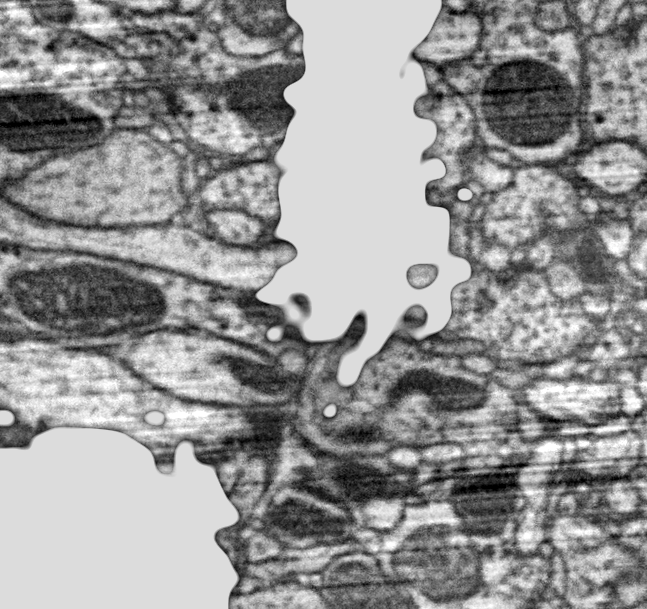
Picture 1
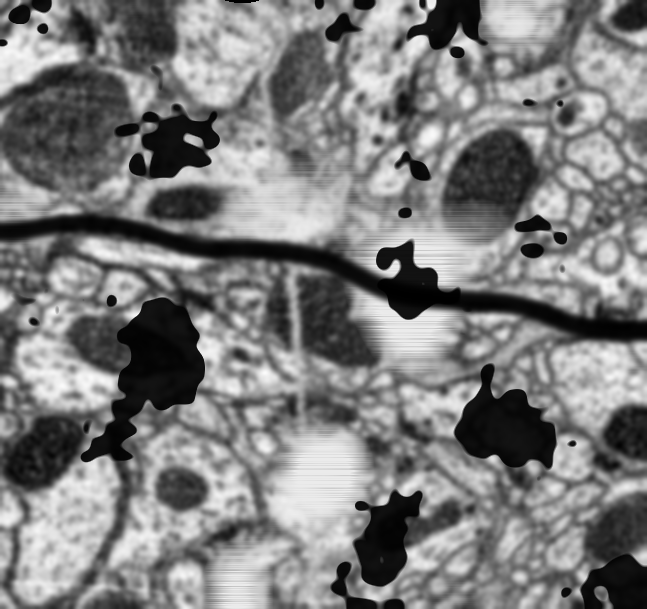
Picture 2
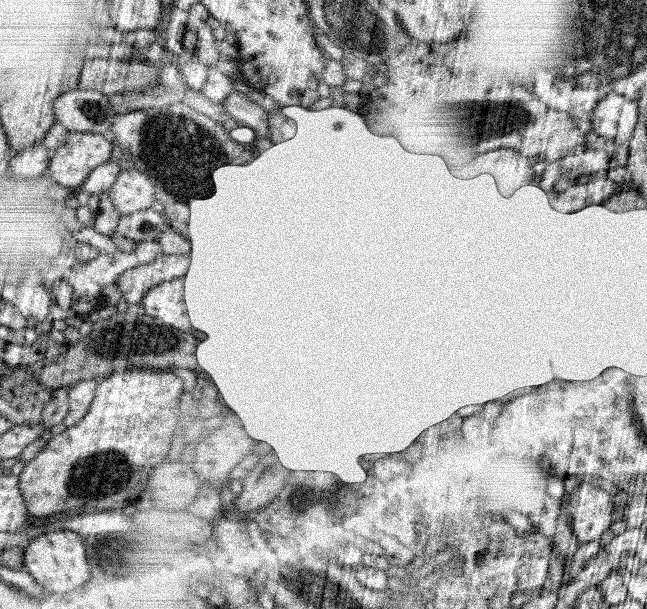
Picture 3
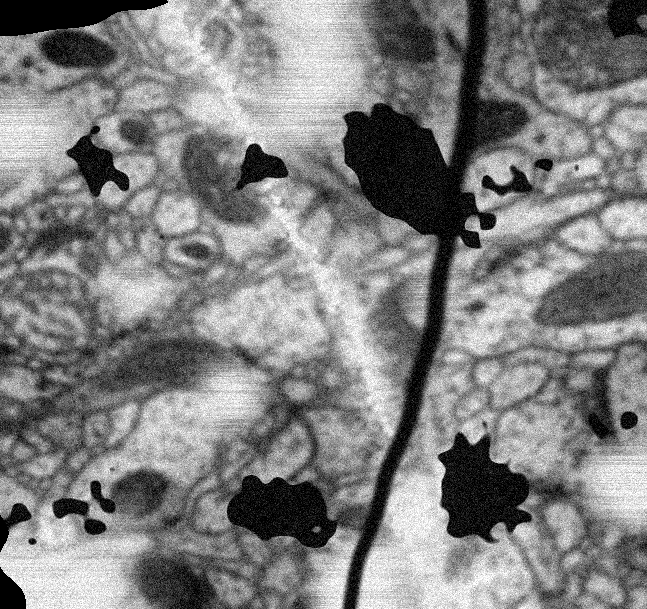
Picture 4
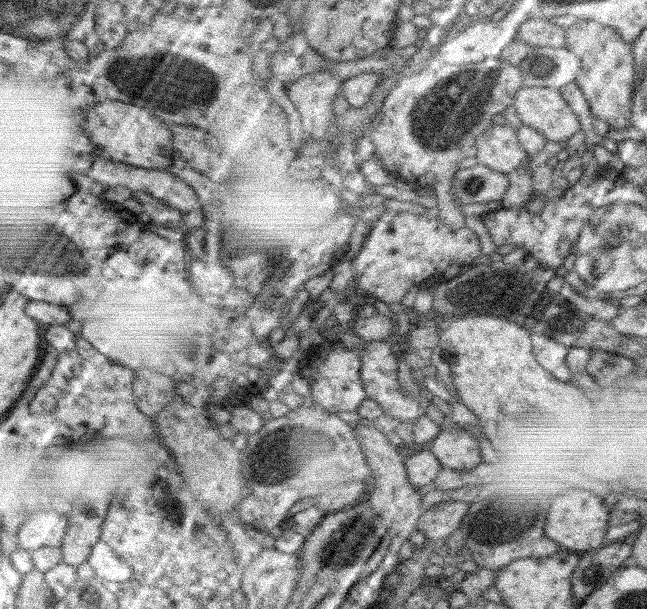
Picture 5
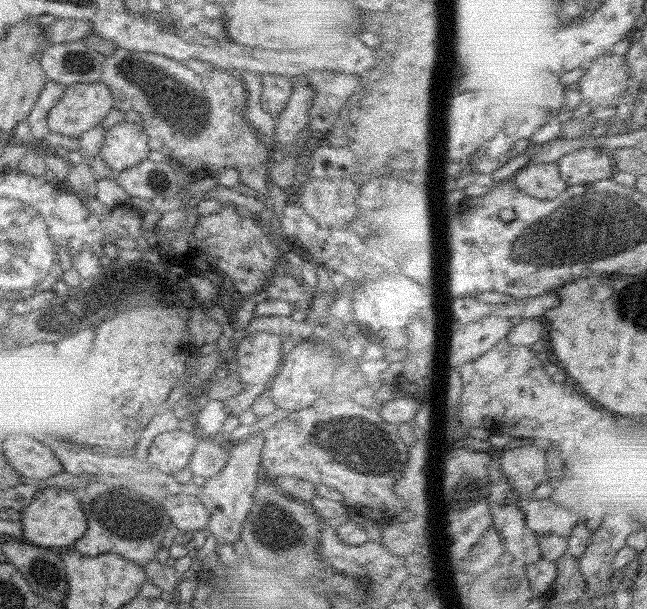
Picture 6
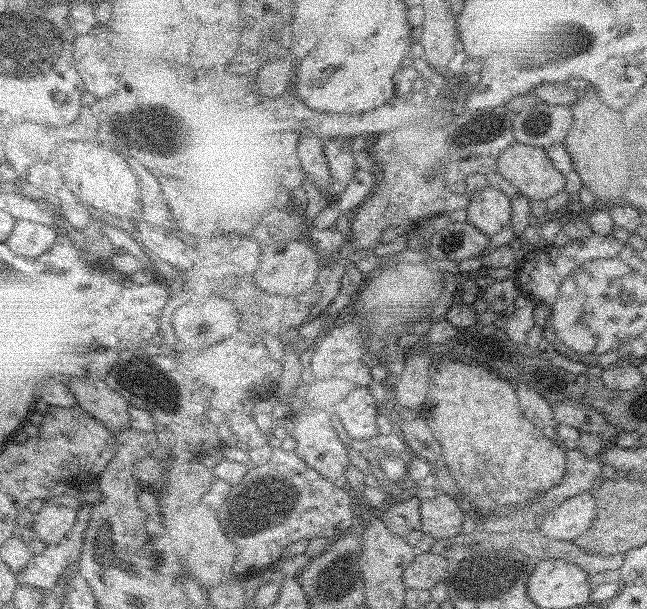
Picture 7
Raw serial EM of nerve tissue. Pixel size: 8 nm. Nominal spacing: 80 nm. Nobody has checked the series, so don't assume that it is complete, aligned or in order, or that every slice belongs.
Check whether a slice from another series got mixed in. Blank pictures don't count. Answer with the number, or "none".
1

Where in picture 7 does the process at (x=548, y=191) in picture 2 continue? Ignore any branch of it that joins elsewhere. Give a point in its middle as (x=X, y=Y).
(x=488, y=209)

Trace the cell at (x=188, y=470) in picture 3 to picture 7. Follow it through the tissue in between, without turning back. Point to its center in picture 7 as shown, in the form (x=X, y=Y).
(x=440, y=518)

